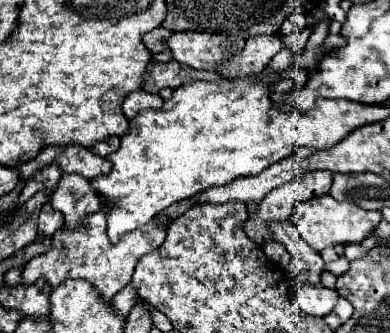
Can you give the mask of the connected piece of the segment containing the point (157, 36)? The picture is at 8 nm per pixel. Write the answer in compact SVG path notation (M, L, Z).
M156 27L154 31L148 31L148 33L142 35L142 43L146 45L146 49L148 49L150 53L160 53L162 49L166 49L166 45L164 45L160 39L162 39L162 37L168 37L168 35L170 35L168 29Z

